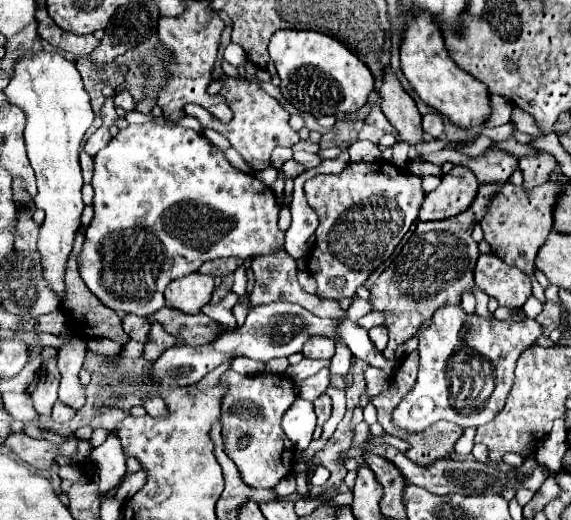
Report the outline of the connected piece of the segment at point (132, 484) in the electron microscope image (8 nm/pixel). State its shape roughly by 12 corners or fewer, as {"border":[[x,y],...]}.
{"border":[[146,471],[132,473],[120,485],[116,499],[132,499],[146,485]]}

